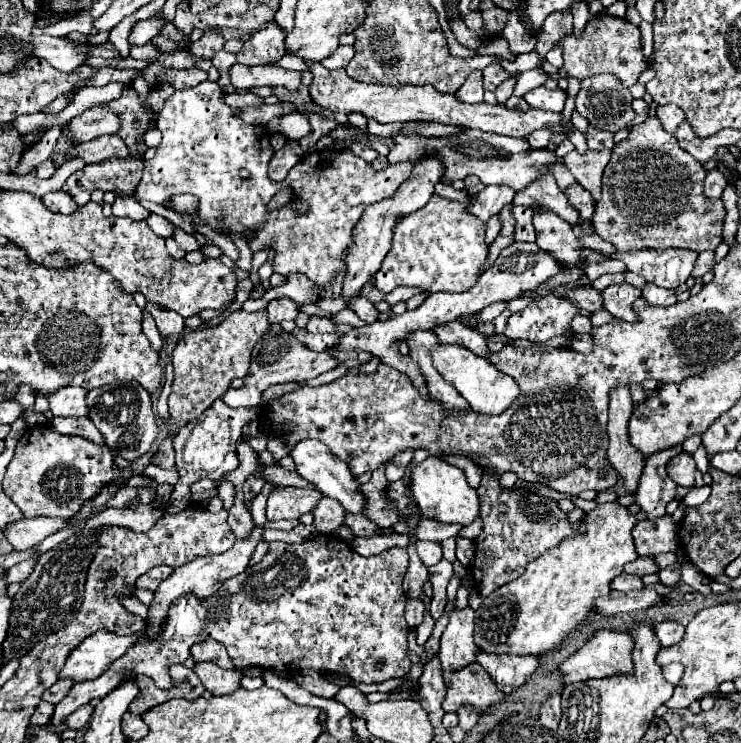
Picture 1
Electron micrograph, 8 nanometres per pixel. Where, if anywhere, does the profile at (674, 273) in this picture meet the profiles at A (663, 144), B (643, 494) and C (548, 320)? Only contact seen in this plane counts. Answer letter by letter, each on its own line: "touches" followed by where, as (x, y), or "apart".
A: touches (658, 248)
B: apart
C: apart

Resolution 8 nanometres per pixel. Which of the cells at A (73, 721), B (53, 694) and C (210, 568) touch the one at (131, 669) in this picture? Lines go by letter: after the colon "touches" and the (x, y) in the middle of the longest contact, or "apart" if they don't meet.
A: touches (76, 709)
B: touches (65, 695)
C: touches (193, 594)

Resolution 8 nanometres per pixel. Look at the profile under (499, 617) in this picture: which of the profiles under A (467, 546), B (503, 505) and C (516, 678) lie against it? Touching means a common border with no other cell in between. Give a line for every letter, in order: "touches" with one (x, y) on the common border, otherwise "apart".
A: apart
B: touches (535, 559)
C: touches (509, 653)

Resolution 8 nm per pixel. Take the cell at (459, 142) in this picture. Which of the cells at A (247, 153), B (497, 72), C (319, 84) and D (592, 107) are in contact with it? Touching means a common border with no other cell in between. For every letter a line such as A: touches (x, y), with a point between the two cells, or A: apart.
A: touches (402, 161)
B: apart
C: touches (496, 133)
D: apart

